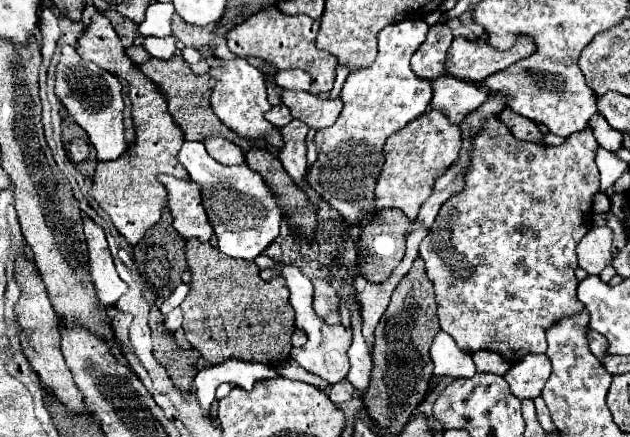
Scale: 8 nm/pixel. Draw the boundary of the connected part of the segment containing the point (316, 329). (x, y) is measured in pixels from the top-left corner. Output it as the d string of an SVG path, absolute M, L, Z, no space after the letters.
M259 254L255 258L255 264L257 264L259 270L267 270L267 268L279 266L279 276L285 280L285 286L291 292L289 304L295 310L295 326L307 334L307 344L299 348L293 347L293 350L291 350L291 358L295 362L299 362L305 370L321 376L323 380L327 380L329 384L337 384L339 380L343 380L347 376L347 372L349 372L347 350L349 350L349 344L351 344L351 330L347 330L343 326L329 326L329 324L325 324L325 320L321 320L315 314L315 310L313 310L313 284L311 284L309 278L305 278L301 274L299 268L289 266L289 264L281 264L281 262L277 264L275 260L271 260L265 254Z

